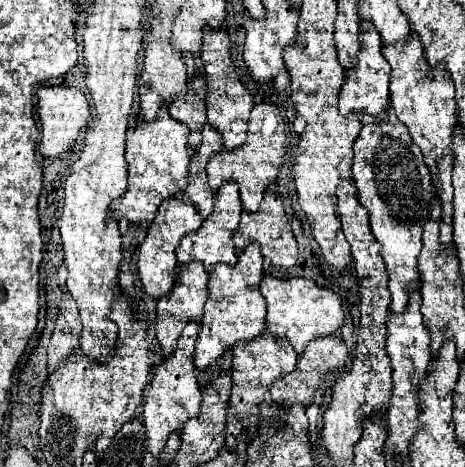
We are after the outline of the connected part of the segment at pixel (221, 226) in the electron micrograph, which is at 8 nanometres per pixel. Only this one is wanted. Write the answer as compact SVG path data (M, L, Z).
M224 184L218 192L216 192L216 204L214 204L214 214L202 222L202 226L182 238L180 246L178 246L178 264L186 266L190 262L202 262L206 272L212 272L216 264L224 262L224 264L236 264L238 256L236 256L236 248L232 244L232 234L238 228L240 222L240 214L242 214L242 204L240 204L240 196L238 196L238 186L236 184Z

